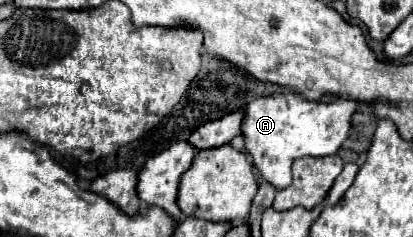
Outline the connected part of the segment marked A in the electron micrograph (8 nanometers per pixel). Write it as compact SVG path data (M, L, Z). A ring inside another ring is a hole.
M283 92L273 96L261 96L251 100L243 110L231 112L219 120L199 126L191 136L189 144L197 150L209 150L223 144L229 144L233 136L243 136L245 152L251 154L253 166L259 170L261 178L271 184L277 192L291 184L291 164L303 156L331 156L337 154L341 144L347 140L351 130L351 114L357 110L355 100L335 100L331 104L311 102L295 92ZM243 120L243 126L241 126Z

